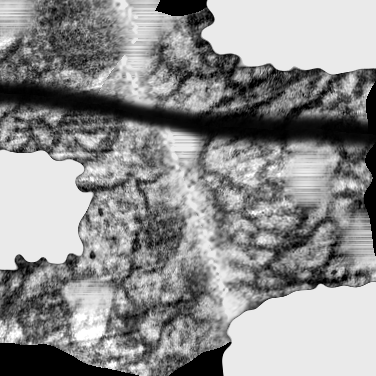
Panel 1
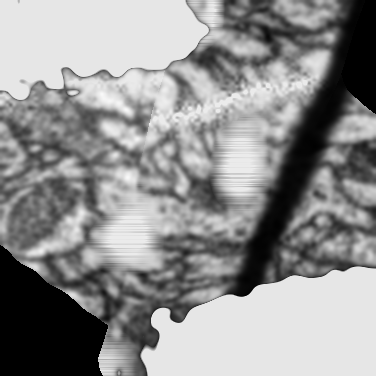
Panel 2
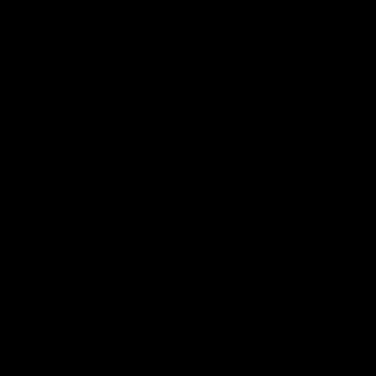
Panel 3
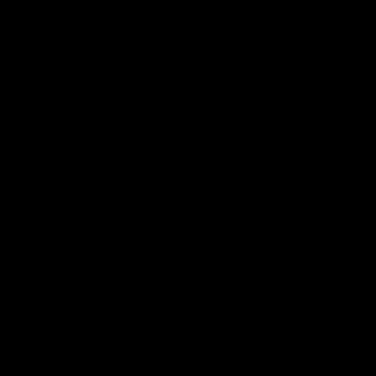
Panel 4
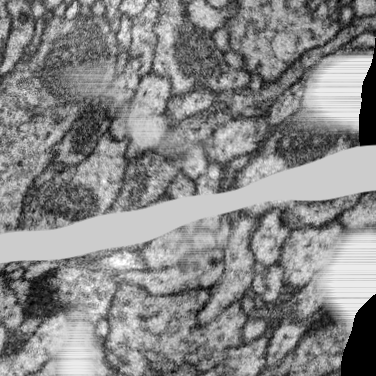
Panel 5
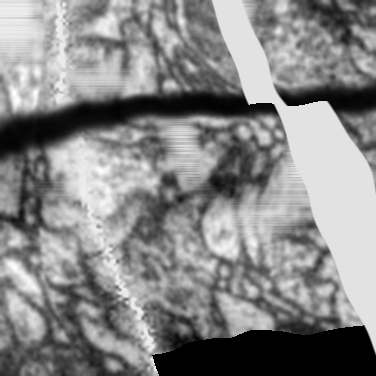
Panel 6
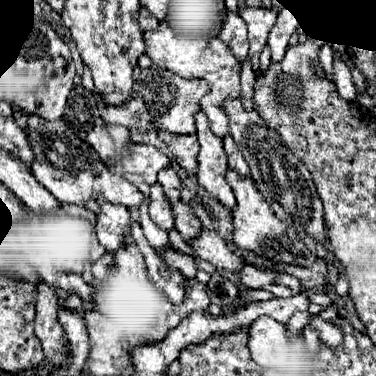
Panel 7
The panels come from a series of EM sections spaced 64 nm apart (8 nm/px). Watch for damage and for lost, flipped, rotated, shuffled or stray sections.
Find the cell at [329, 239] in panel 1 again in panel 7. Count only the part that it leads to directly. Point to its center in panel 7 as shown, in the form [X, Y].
[111, 358]

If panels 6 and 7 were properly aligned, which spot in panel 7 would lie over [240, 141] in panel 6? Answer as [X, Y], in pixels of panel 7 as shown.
[279, 292]

